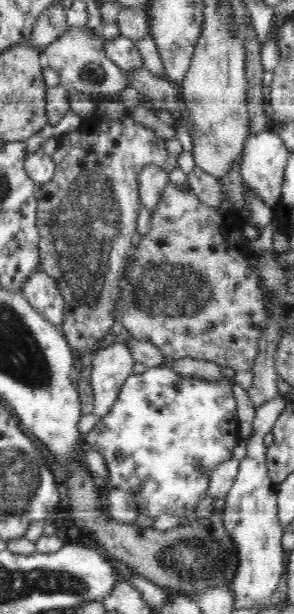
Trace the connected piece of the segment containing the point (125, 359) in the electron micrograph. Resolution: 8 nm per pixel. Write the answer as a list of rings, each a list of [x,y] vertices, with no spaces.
[[[112,343],[92,356],[90,385],[94,395],[94,413],[102,419],[118,398],[124,381],[132,375],[135,360],[128,343]]]

